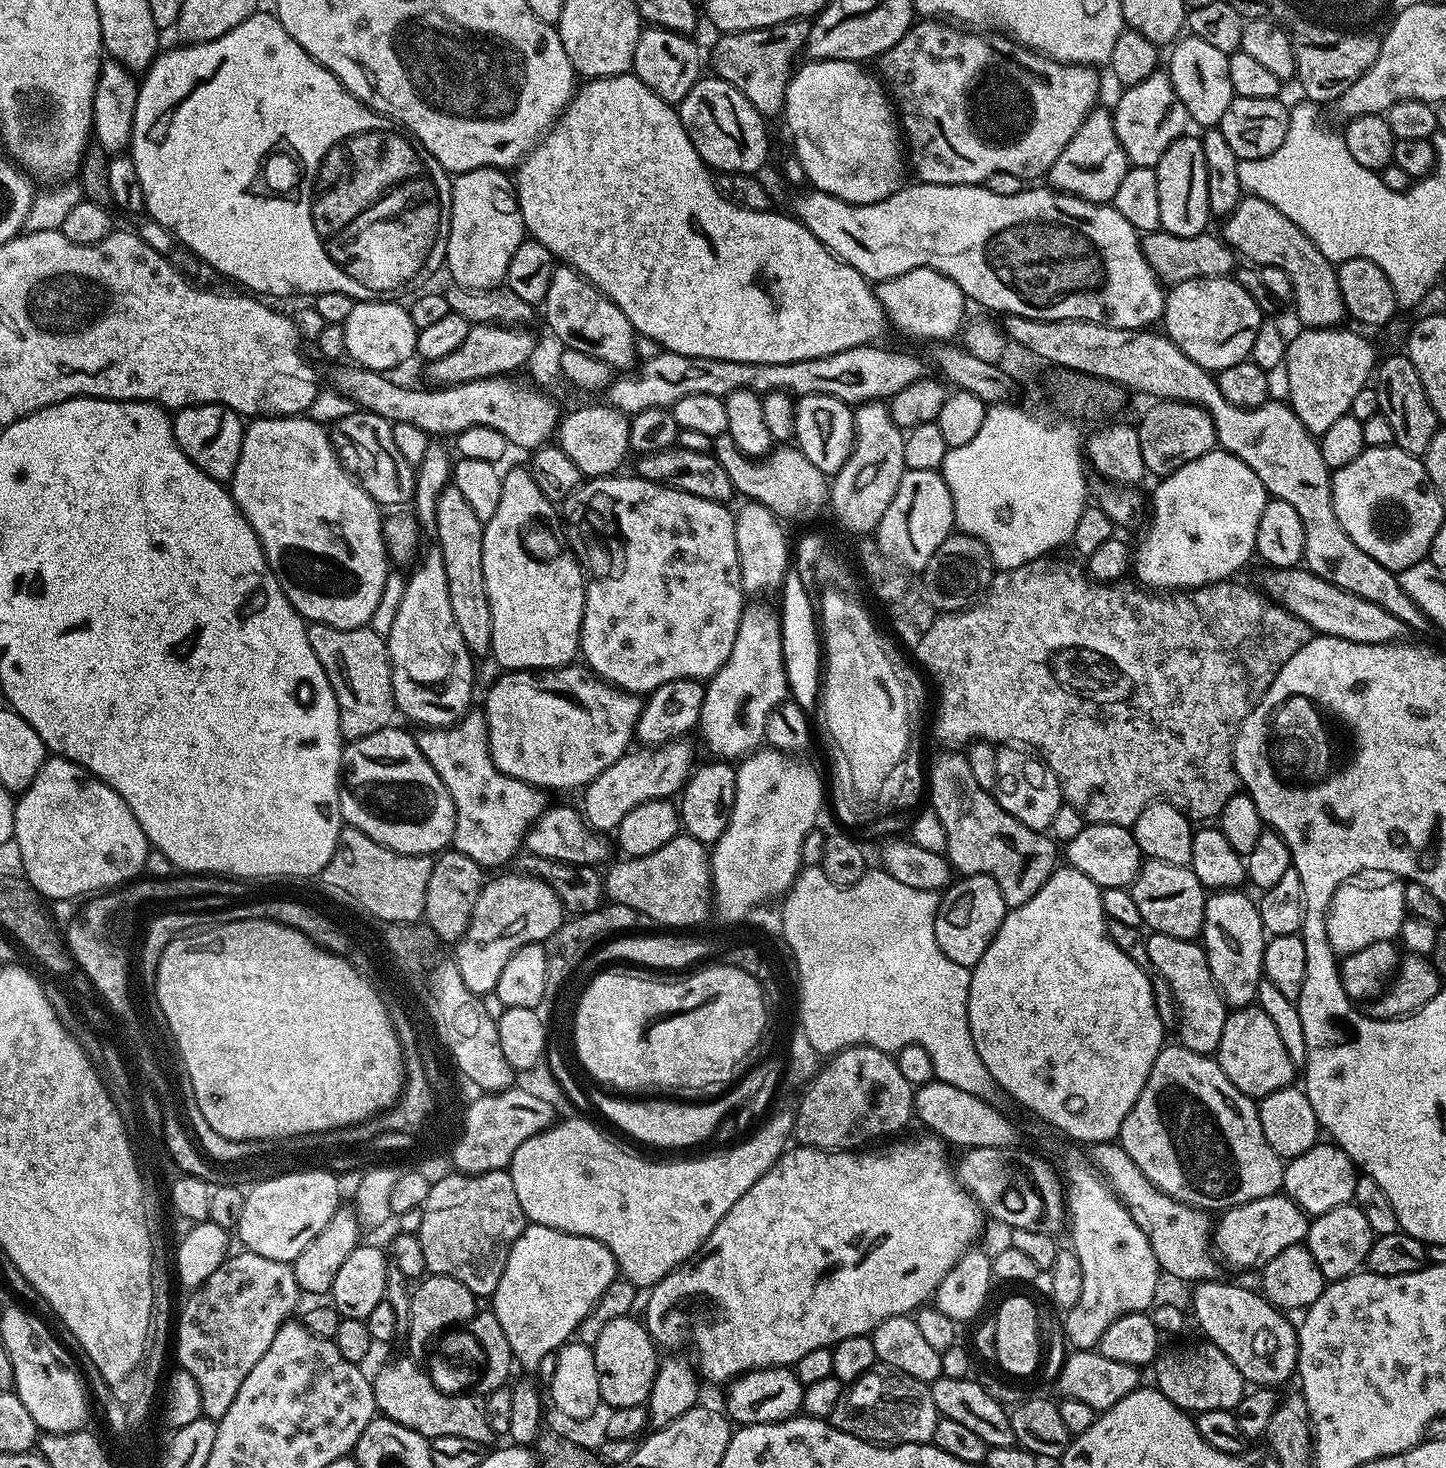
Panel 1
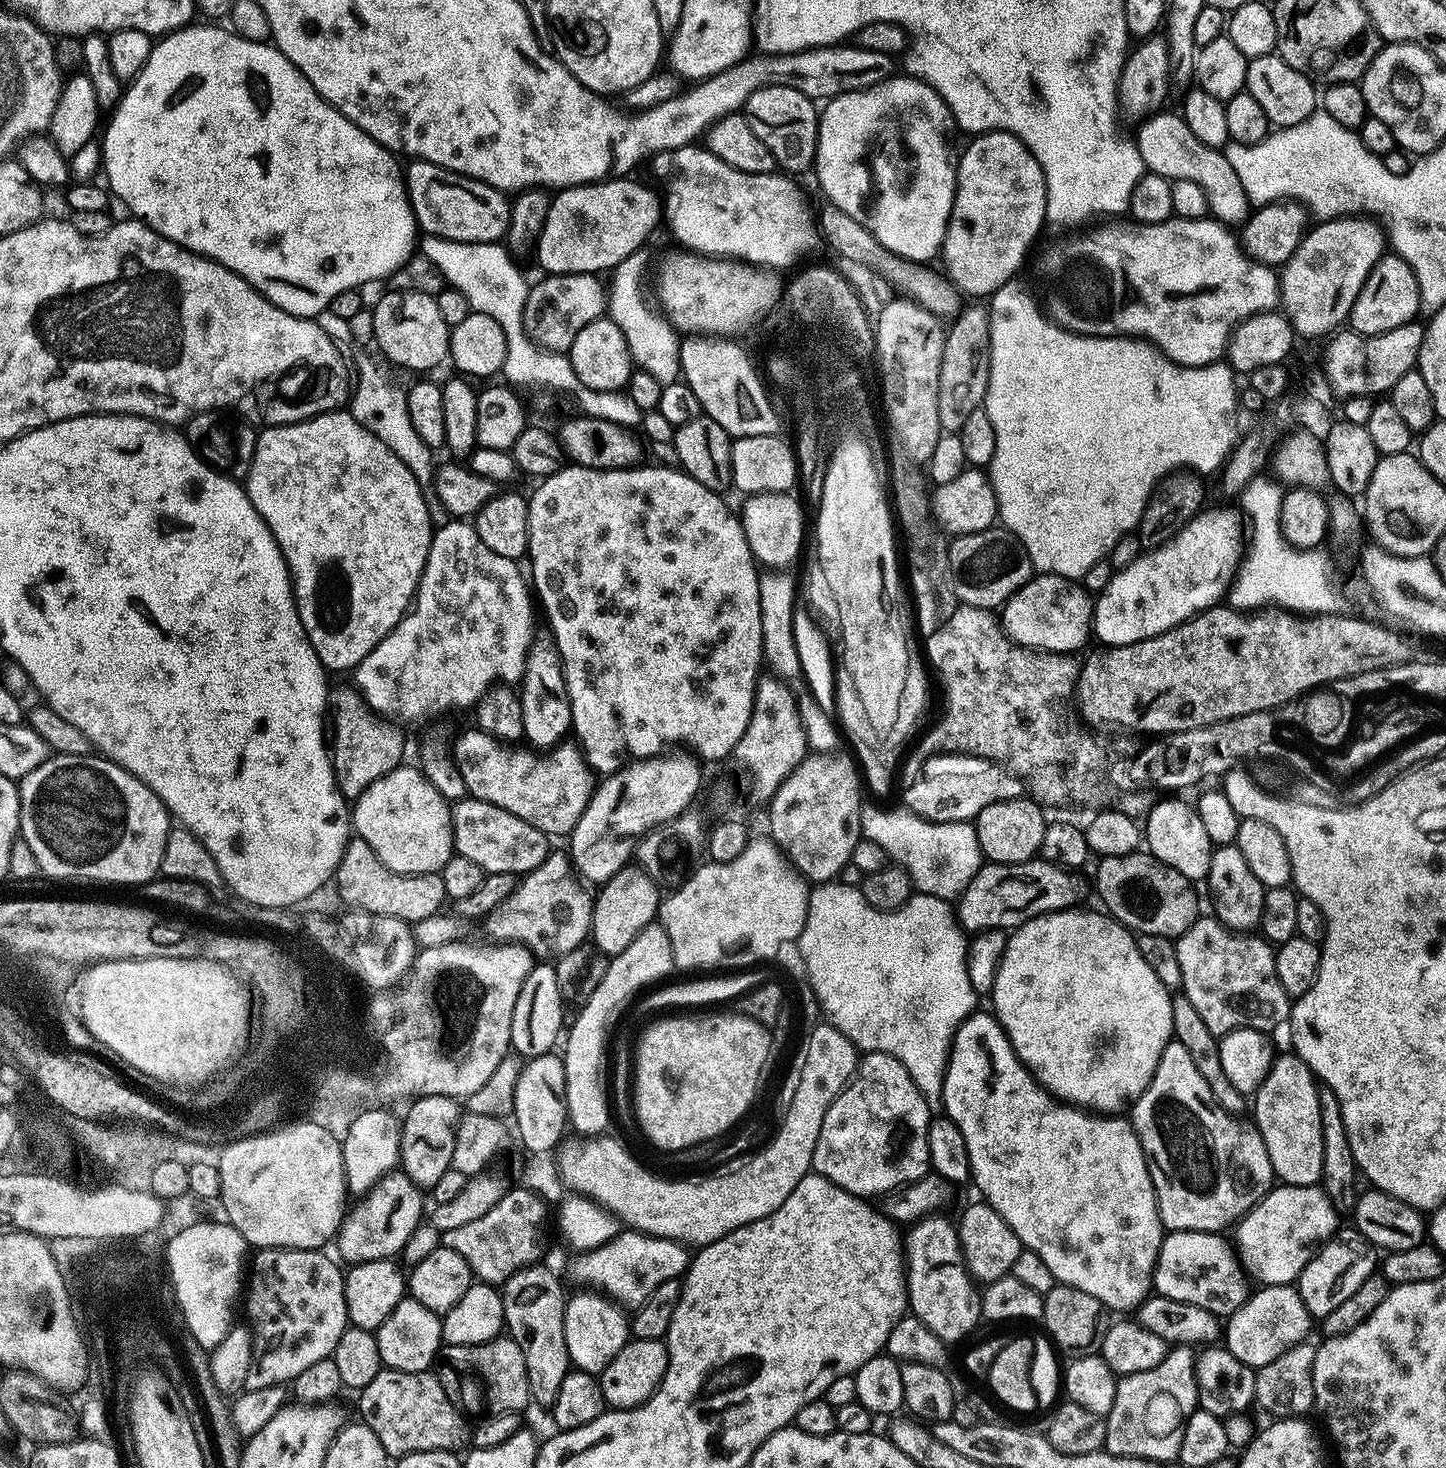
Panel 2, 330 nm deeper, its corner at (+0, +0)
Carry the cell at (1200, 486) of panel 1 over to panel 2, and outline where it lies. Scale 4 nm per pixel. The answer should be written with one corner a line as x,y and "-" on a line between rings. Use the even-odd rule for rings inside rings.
1207,507
1190,521
1170,542
1145,551
1130,566
1113,571
1110,582
1095,597
1092,609
1091,635
1101,640
1101,645
1117,648
1146,638
1154,638
1184,620
1213,607
1216,600
1225,595
1232,582
1242,556
1242,545
1246,540
1246,524
1241,513
1232,508

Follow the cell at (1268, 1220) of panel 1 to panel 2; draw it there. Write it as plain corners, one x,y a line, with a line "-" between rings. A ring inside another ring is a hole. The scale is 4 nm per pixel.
1168,1232
1152,1271
1155,1295
1202,1306
1217,1318
1233,1316
1248,1301
1250,1282
1233,1247
1231,1250
1222,1237
1214,1232

